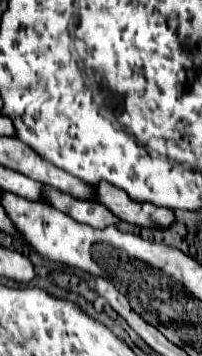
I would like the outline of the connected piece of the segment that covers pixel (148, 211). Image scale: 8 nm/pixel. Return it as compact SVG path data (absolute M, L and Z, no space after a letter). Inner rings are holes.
M100 183L94 187L94 199L96 203L108 207L118 219L140 225L140 227L168 227L174 221L174 215L170 209L156 207L152 203L138 203L132 201L126 191L110 185Z

